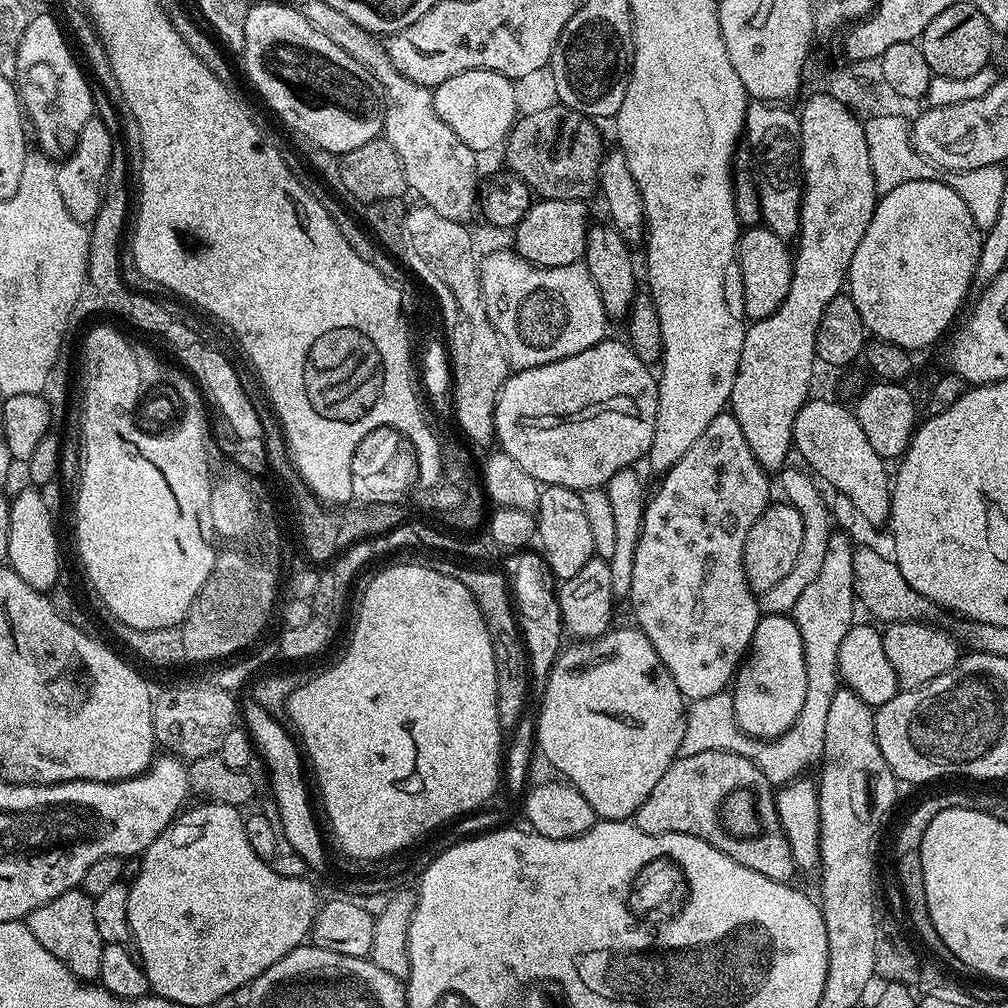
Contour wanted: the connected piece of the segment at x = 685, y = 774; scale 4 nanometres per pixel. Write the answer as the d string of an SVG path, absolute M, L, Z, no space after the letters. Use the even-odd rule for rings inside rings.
M706 750L706 754L677 756L658 786L650 790L650 798L638 806L634 823L646 834L677 832L702 838L734 862L774 882L789 883L798 872L790 842L780 825L773 785L742 754ZM728 800L740 800L740 808L731 808Z

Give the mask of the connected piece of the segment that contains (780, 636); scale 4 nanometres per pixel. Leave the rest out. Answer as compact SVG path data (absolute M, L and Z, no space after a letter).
M769 612L761 615L758 626L754 630L754 638L752 639L752 647L741 663L735 677L734 683L730 688L730 716L740 731L745 732L747 736L751 736L753 740L775 740L787 728L792 725L794 718L798 718L798 710L802 710L802 702L806 702L806 658L804 657L804 643L802 642L802 634L798 630L795 620L791 615L782 612Z

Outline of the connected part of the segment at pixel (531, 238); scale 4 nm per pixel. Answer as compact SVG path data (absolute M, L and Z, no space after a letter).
M537 199L514 229L515 251L523 260L529 260L540 268L570 266L583 261L590 223L588 207L583 200Z

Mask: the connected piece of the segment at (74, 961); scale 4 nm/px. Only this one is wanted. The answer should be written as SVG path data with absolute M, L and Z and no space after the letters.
M72 888L69 892L58 894L50 902L46 902L40 908L26 917L26 923L30 934L58 958L71 970L79 980L96 982L100 978L102 966L102 950L105 942L102 934L98 934L98 925L94 923L93 897L80 888Z

